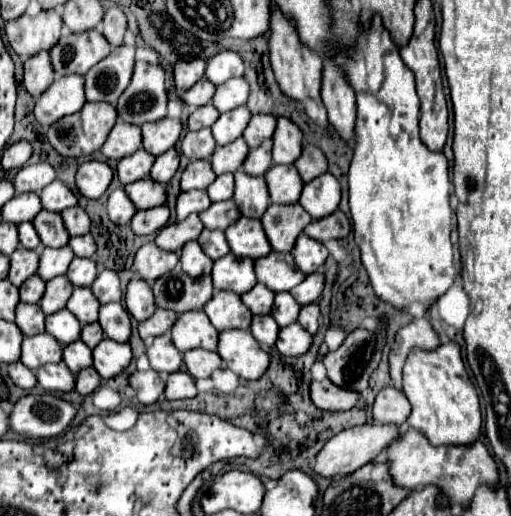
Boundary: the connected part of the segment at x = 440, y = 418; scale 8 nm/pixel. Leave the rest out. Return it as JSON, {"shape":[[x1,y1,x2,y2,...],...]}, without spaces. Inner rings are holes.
{"shape":[[448,341,444,345,438,345,432,351,424,351,418,347,412,349,412,353,408,355,404,369,402,369,402,387,404,387,408,401,412,403,412,413,406,421,406,425,412,429,418,429,418,431,424,431,432,445,468,445,480,437,483,417,479,397,476,387,464,367,462,351,460,351,458,343]]}

